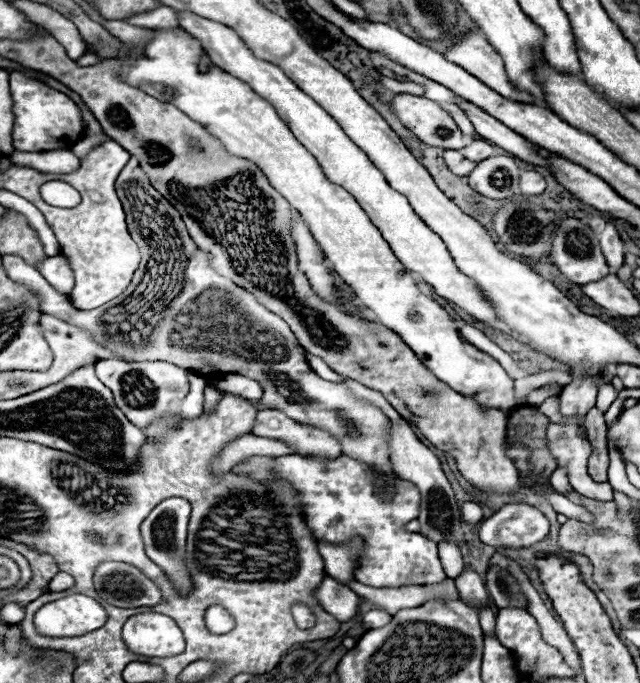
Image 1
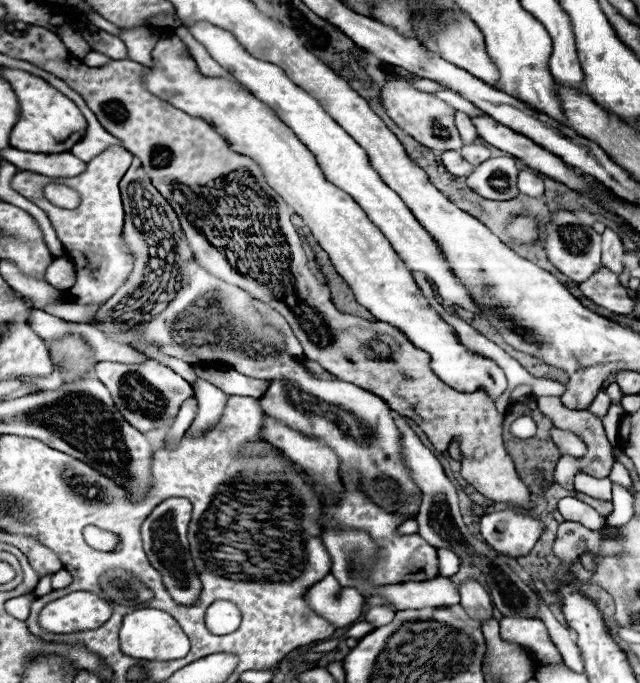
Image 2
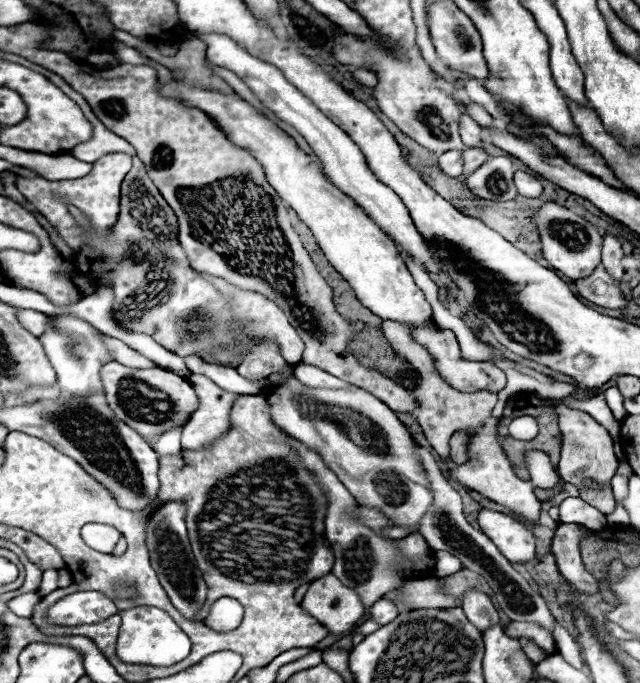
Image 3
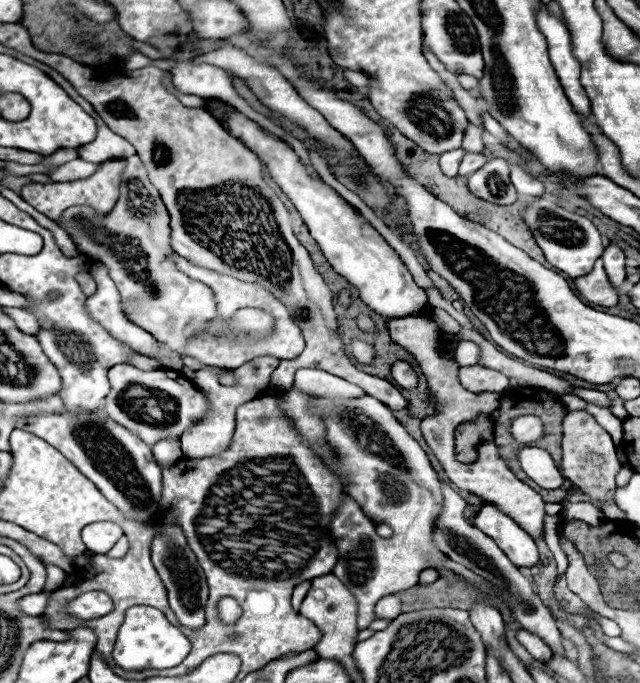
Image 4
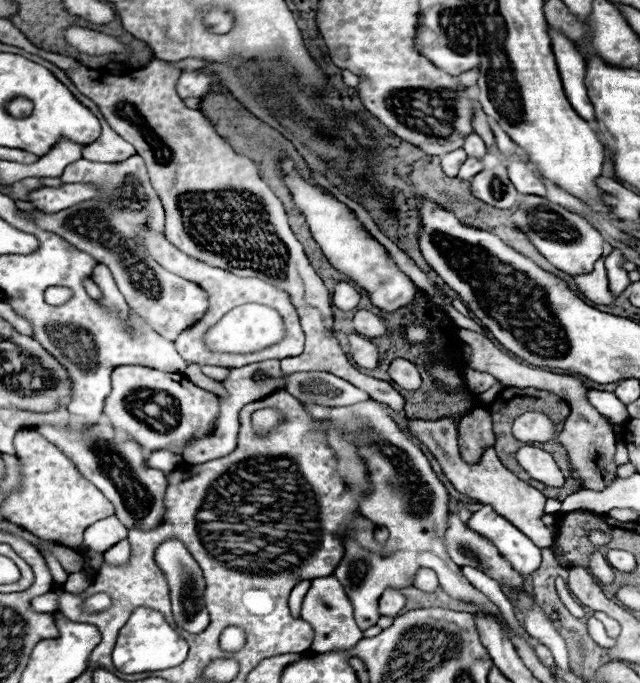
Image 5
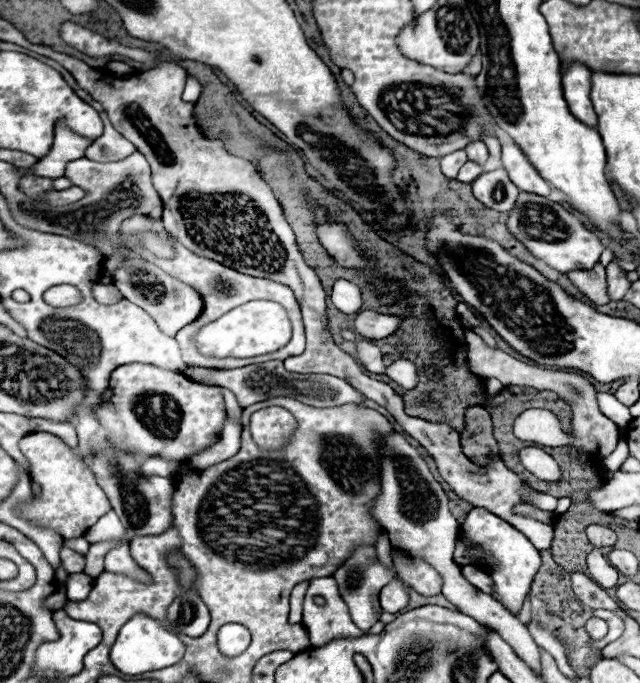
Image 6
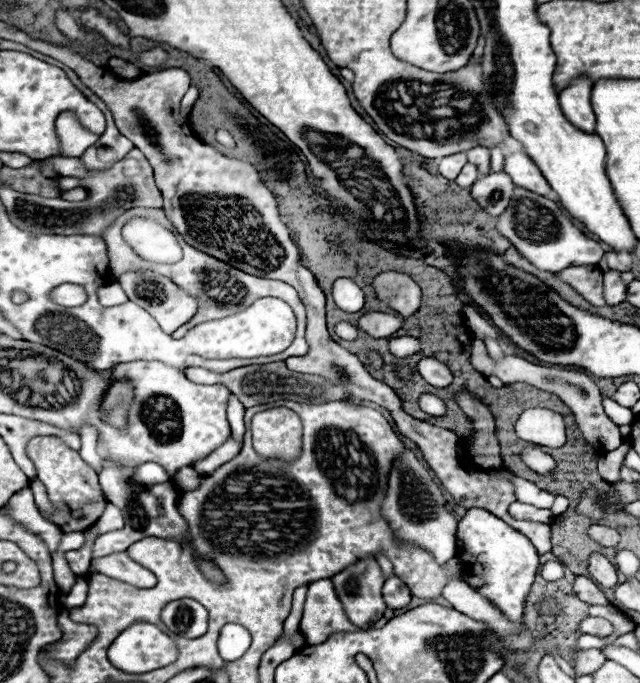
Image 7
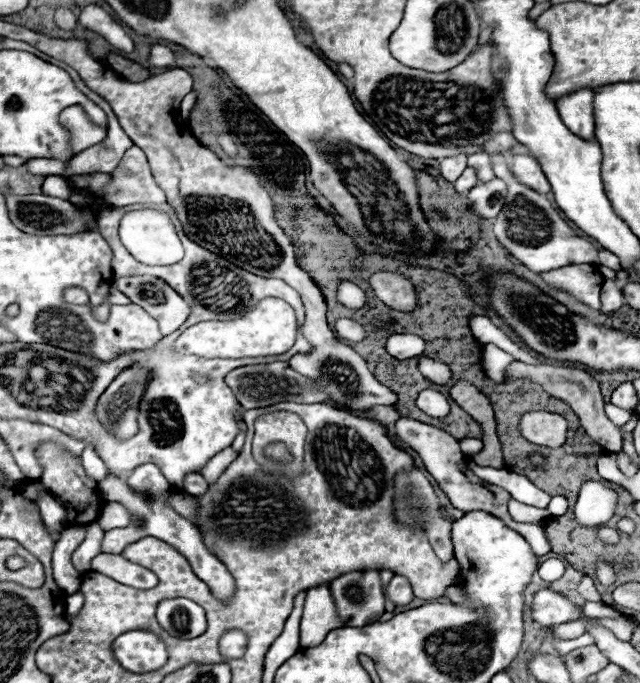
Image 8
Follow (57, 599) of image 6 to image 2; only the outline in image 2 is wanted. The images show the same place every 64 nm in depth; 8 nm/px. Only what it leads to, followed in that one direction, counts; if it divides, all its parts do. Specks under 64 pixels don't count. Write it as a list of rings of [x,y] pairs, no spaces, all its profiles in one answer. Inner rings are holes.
[[[18,596],[18,598],[12,598],[6,602],[6,612],[10,616],[14,616],[16,620],[26,620],[28,618],[28,612],[30,612],[30,602],[34,598],[30,596]]]

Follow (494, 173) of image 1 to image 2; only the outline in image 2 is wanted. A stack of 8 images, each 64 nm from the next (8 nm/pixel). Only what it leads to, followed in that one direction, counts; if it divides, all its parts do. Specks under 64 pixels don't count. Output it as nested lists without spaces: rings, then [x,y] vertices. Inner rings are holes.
[[[512,156],[490,158],[474,168],[468,176],[468,186],[488,200],[510,200],[518,196],[516,160]]]

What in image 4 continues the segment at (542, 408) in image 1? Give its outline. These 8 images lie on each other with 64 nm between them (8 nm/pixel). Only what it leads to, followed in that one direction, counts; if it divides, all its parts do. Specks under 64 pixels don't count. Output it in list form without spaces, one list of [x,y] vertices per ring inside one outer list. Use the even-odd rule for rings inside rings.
[[[584,410],[567,411],[564,420],[564,438],[562,438],[562,456],[570,460],[570,468],[576,470],[576,486],[590,498],[596,498],[602,506],[602,512],[608,518],[616,518],[616,504],[612,500],[614,478],[622,464],[616,458],[616,448],[612,444],[610,434]]]

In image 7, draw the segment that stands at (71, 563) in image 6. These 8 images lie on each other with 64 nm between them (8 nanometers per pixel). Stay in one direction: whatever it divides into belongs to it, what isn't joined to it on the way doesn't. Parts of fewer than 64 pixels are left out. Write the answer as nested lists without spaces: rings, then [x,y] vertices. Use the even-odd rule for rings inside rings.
[[[84,546],[80,550],[70,550],[64,554],[68,566],[72,568],[74,574],[86,574],[88,566],[90,566],[90,554],[92,554],[92,546]]]

